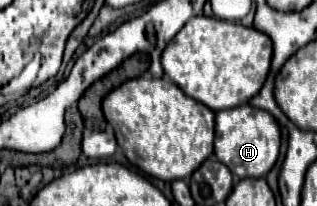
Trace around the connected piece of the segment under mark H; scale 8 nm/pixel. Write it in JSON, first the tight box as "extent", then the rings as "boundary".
{"extent":[215,105,281,177],"boundary":[[[241,105],[225,111],[217,111],[215,127],[215,155],[225,163],[233,175],[245,177],[265,177],[277,163],[281,151],[281,127],[273,115],[253,105]]]}

